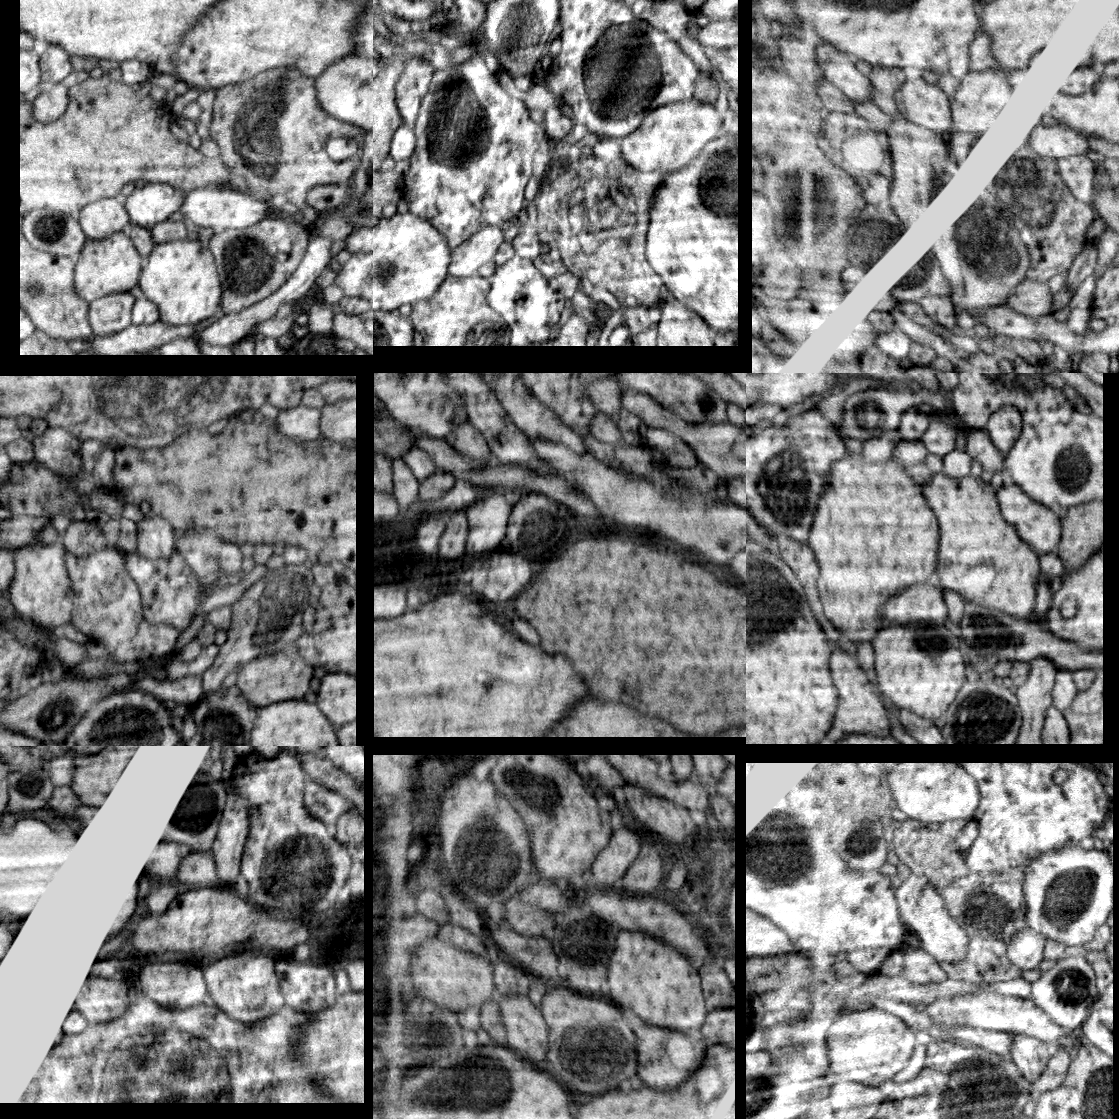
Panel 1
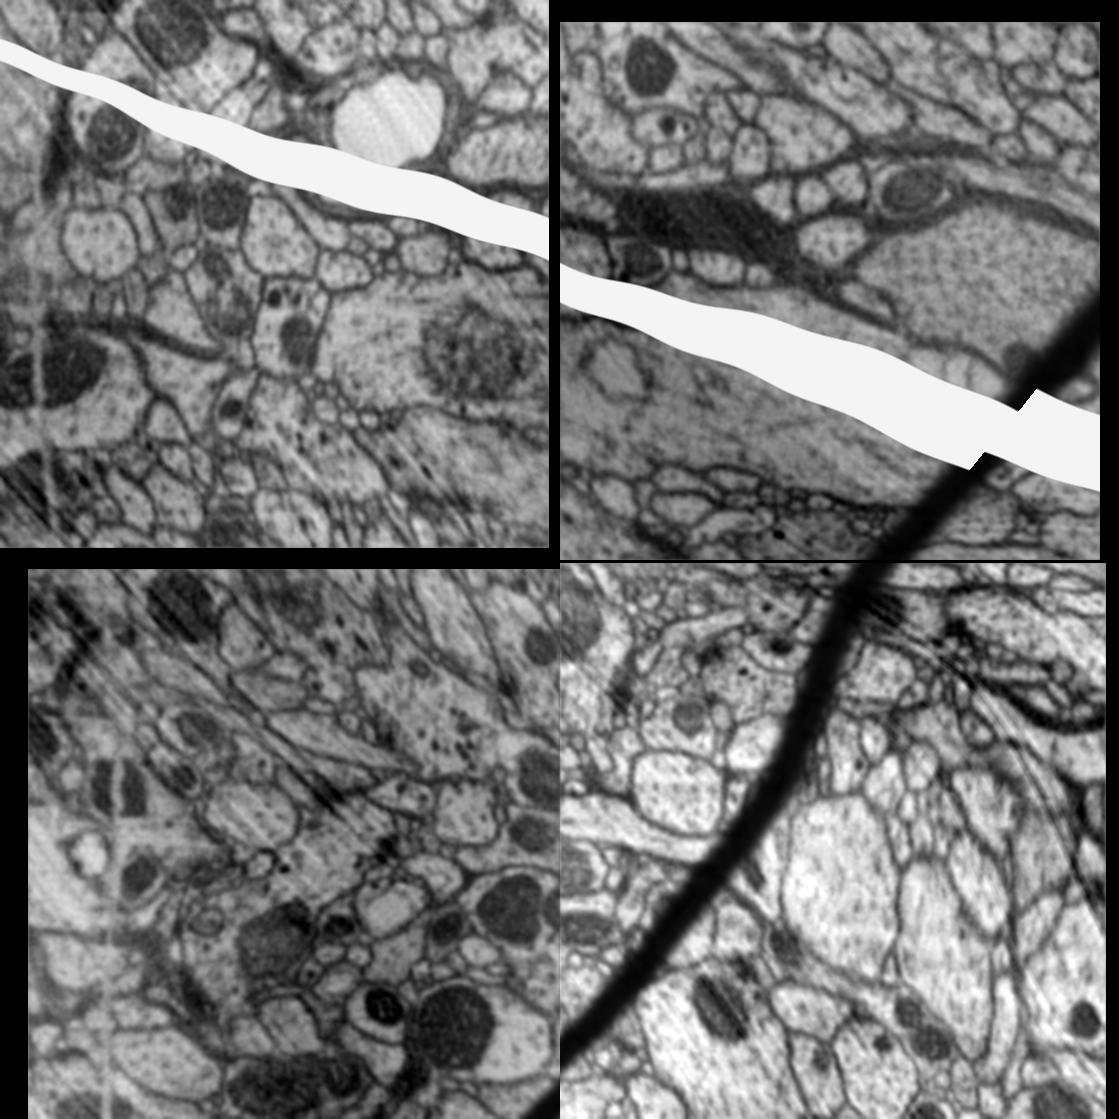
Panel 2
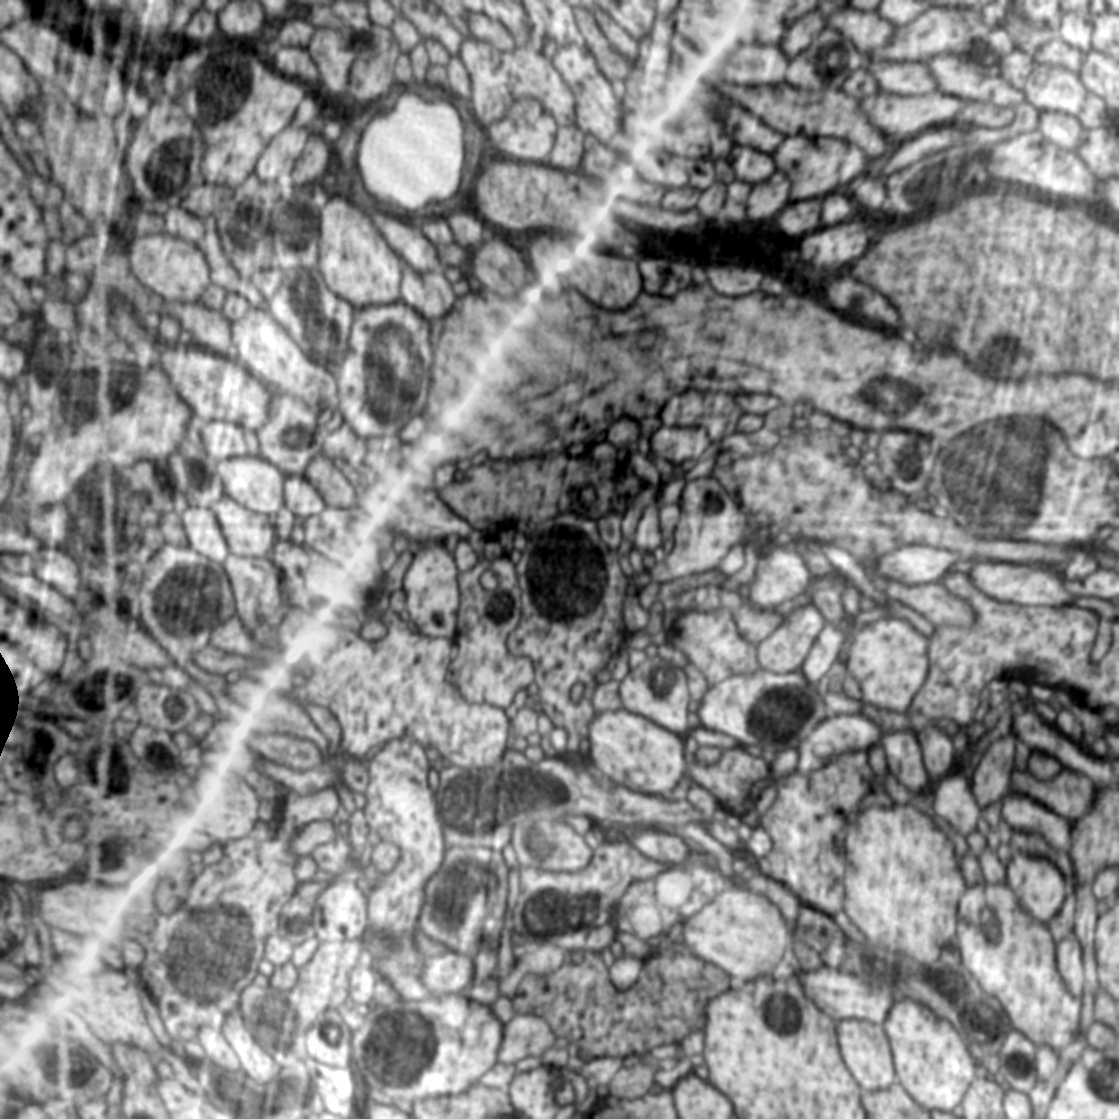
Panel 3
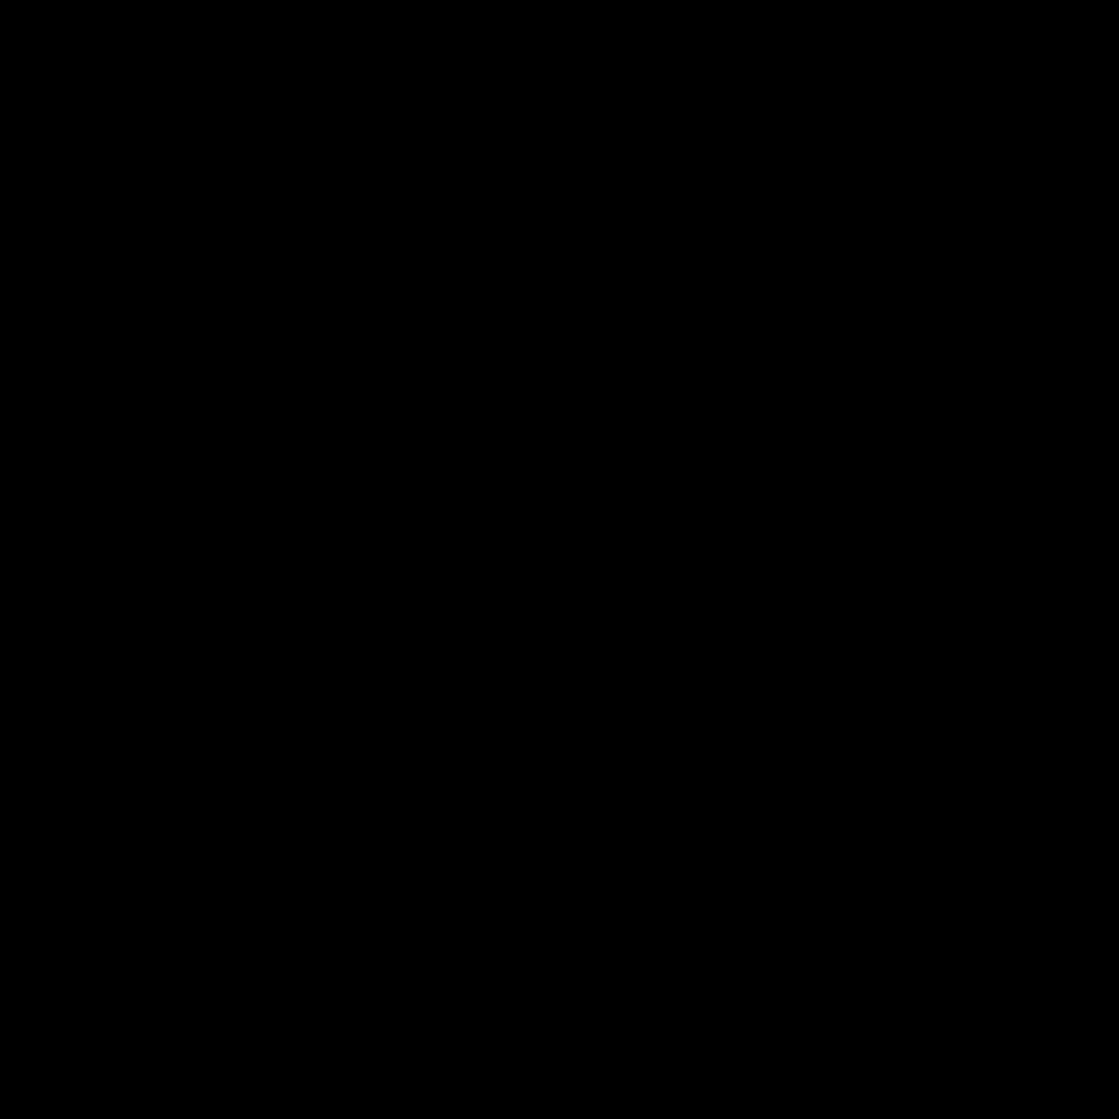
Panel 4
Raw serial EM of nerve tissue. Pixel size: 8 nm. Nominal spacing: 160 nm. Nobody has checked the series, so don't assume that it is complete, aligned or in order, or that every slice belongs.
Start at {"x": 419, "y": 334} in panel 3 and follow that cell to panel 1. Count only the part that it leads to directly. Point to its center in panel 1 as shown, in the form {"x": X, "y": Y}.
{"x": 666, "y": 1056}

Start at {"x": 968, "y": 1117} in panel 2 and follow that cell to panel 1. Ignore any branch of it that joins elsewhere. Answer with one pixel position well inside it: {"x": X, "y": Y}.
{"x": 1055, "y": 736}

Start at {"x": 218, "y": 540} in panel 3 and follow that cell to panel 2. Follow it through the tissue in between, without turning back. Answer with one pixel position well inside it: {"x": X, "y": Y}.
{"x": 136, "y": 508}

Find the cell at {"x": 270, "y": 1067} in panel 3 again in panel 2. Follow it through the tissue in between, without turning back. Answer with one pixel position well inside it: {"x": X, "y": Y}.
{"x": 290, "y": 1023}

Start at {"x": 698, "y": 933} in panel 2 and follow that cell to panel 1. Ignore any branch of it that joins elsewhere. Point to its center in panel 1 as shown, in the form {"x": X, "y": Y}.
{"x": 668, "y": 139}

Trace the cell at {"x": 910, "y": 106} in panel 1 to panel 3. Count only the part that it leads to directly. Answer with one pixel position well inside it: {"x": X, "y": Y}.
{"x": 249, "y": 534}

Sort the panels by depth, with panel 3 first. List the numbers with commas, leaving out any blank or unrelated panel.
3, 2, 1

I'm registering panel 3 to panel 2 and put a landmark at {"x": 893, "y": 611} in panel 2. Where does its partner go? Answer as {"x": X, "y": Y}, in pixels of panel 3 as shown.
{"x": 964, "y": 626}

